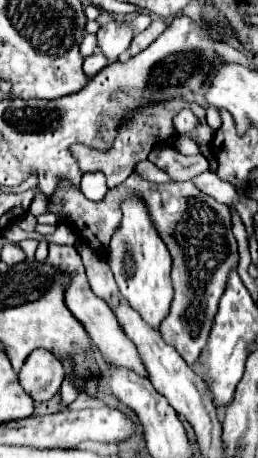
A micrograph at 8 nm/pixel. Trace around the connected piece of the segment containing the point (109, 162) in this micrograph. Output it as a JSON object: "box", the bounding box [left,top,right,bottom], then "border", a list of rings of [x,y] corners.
{"box":[72,99,206,187],"border":[[[172,99],[172,101],[164,101],[164,103],[158,103],[158,105],[152,105],[152,107],[146,107],[146,109],[140,109],[140,111],[134,111],[128,119],[128,125],[118,133],[116,141],[114,141],[114,147],[108,149],[108,151],[96,151],[96,149],[88,149],[86,145],[76,145],[72,147],[72,151],[76,153],[76,159],[82,167],[84,173],[88,171],[102,171],[108,179],[108,187],[116,187],[120,183],[124,183],[124,179],[128,175],[132,175],[132,169],[138,161],[146,159],[148,153],[152,151],[152,145],[156,143],[164,143],[172,137],[176,137],[176,129],[174,129],[174,123],[172,119],[182,111],[182,109],[190,109],[196,117],[204,119],[206,117],[206,109],[200,107],[198,103],[188,103],[184,99]]]}

